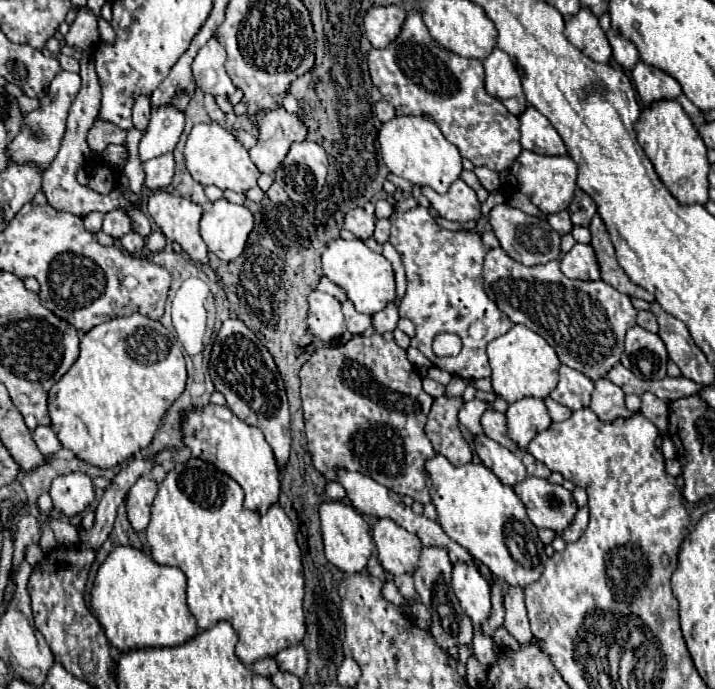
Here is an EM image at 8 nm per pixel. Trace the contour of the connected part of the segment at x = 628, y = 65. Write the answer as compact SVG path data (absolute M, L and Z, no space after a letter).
M609 29L607 31L607 39L609 39L609 45L613 47L613 59L623 67L623 69L633 69L635 67L635 63L639 61L639 51L637 51L637 47L629 41L629 39L625 39L625 37L621 37L621 33L617 31L617 29Z

